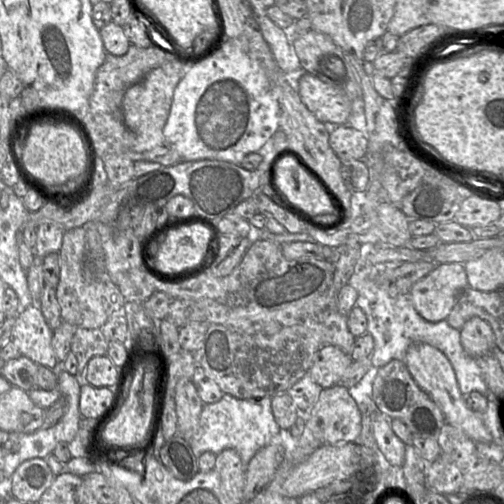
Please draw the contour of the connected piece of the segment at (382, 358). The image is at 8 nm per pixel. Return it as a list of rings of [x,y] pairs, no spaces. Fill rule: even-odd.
[[[360,265],[351,276],[349,277],[348,284],[354,287],[358,292],[358,298],[356,306],[362,309],[367,317],[367,333],[369,333],[374,339],[374,350],[370,357],[370,361],[373,367],[381,367],[391,360],[402,360],[408,347],[413,343],[424,343],[432,347],[435,347],[441,351],[450,361],[463,395],[472,392],[482,393],[487,395],[489,399],[489,389],[486,385],[482,371],[476,362],[476,358],[467,354],[461,344],[460,329],[451,327],[447,320],[441,320],[439,322],[429,322],[425,320],[414,308],[413,304],[407,298],[407,295],[400,295],[395,284],[380,285],[376,282],[374,277],[376,272],[382,269],[382,267],[374,267],[372,265]]]

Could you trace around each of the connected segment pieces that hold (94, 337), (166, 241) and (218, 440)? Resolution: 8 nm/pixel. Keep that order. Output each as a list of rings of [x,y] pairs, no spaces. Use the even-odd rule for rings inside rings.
[[[76,328],[71,342],[71,353],[78,361],[78,371],[75,376],[81,386],[87,384],[84,383],[84,372],[88,362],[93,357],[106,355],[108,346],[108,341],[100,329]]]
[[[209,220],[171,230],[154,248],[156,267],[173,272],[200,264],[209,255],[218,231],[216,223]]]
[[[224,395],[217,402],[205,404],[197,432],[190,438],[190,446],[196,456],[203,452],[218,454],[224,449],[233,449],[245,465],[258,450],[271,442],[283,442],[284,451],[285,434],[273,416],[271,397],[239,399]]]

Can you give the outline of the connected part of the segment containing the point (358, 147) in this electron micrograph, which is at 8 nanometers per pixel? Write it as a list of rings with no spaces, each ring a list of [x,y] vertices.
[[[350,126],[332,129],[329,145],[341,161],[364,159],[368,139],[361,131]]]

